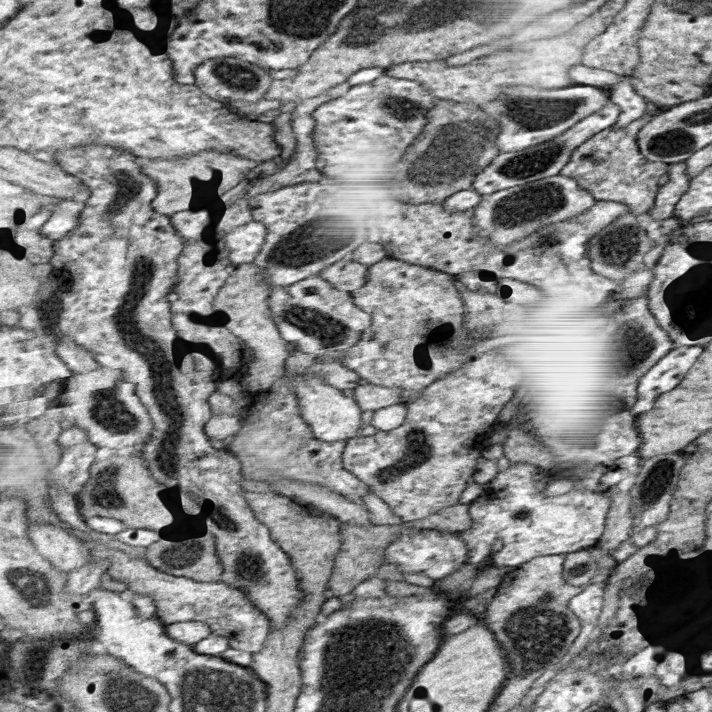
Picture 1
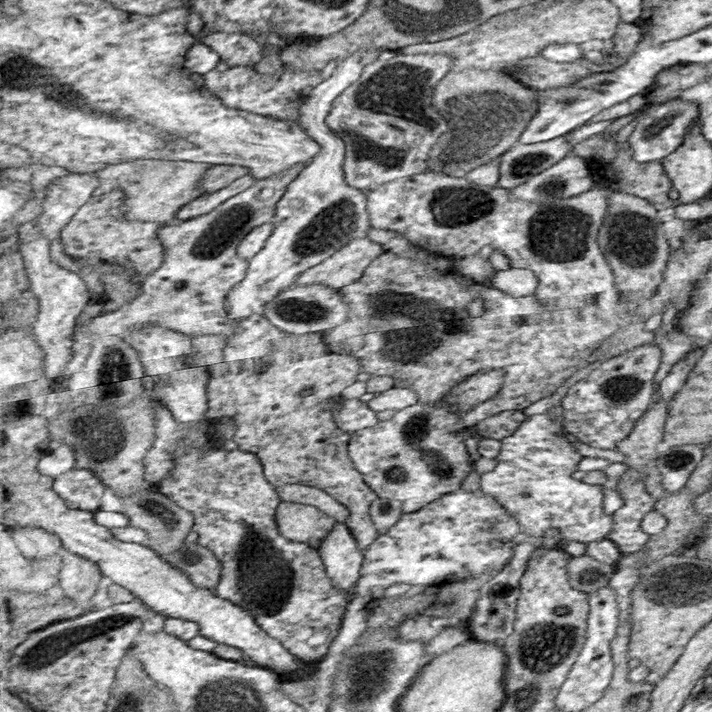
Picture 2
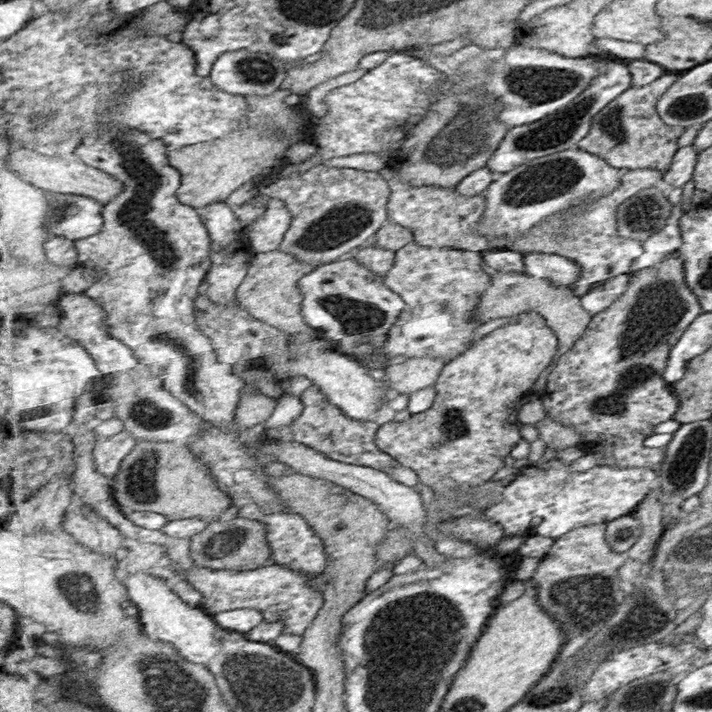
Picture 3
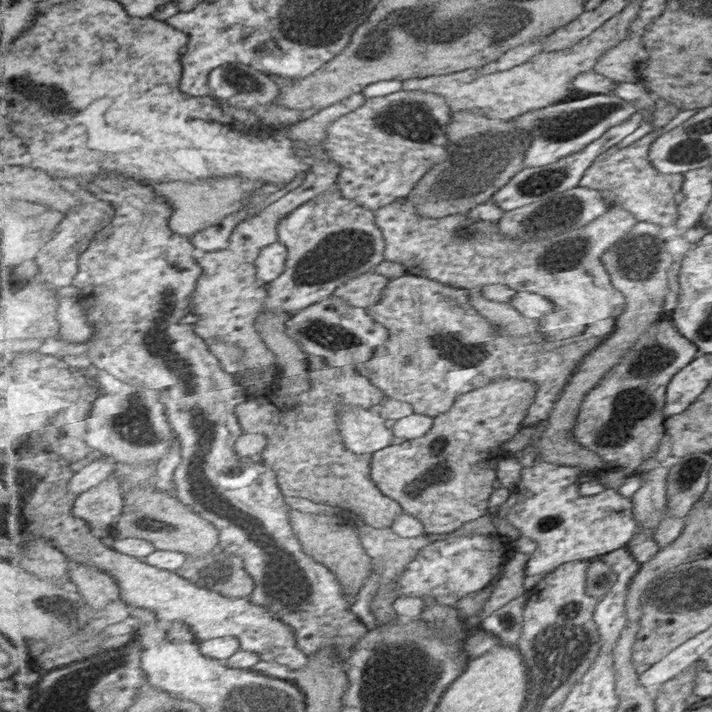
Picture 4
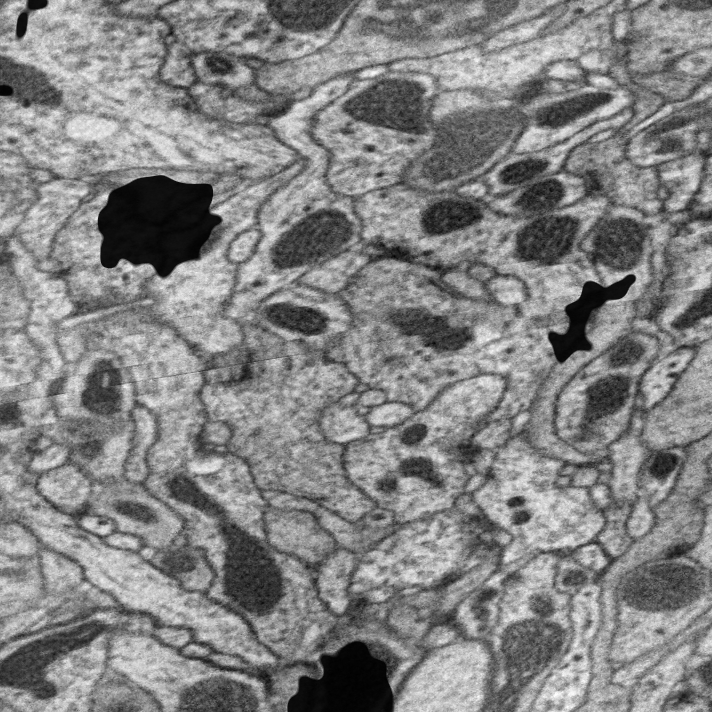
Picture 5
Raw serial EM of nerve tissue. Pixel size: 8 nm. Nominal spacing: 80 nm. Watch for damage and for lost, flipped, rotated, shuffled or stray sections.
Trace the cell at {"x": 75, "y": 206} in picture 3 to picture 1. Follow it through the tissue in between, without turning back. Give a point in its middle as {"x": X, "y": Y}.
{"x": 65, "y": 219}

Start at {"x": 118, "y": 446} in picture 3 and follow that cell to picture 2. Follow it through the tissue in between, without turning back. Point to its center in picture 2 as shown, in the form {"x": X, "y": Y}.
{"x": 81, "y": 489}

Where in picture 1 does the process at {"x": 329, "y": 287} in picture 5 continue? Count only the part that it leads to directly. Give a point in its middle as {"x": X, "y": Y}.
{"x": 349, "y": 275}

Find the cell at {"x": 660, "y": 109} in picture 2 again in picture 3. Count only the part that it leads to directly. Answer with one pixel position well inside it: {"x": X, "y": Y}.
{"x": 699, "y": 95}

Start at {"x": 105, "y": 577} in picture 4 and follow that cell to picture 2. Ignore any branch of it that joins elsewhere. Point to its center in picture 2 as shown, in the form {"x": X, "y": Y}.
{"x": 79, "y": 578}

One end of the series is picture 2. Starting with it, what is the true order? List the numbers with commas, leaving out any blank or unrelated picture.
2, 5, 4, 1, 3

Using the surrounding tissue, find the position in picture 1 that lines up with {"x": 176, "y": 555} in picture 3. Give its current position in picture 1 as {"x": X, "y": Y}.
{"x": 135, "y": 561}

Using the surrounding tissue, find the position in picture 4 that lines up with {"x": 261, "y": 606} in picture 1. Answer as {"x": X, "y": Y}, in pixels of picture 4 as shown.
{"x": 297, "y": 616}

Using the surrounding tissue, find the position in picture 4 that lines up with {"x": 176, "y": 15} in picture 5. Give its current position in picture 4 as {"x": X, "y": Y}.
{"x": 190, "y": 25}

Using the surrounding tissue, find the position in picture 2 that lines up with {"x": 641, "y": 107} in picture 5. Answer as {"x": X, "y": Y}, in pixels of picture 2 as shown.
{"x": 649, "y": 91}

